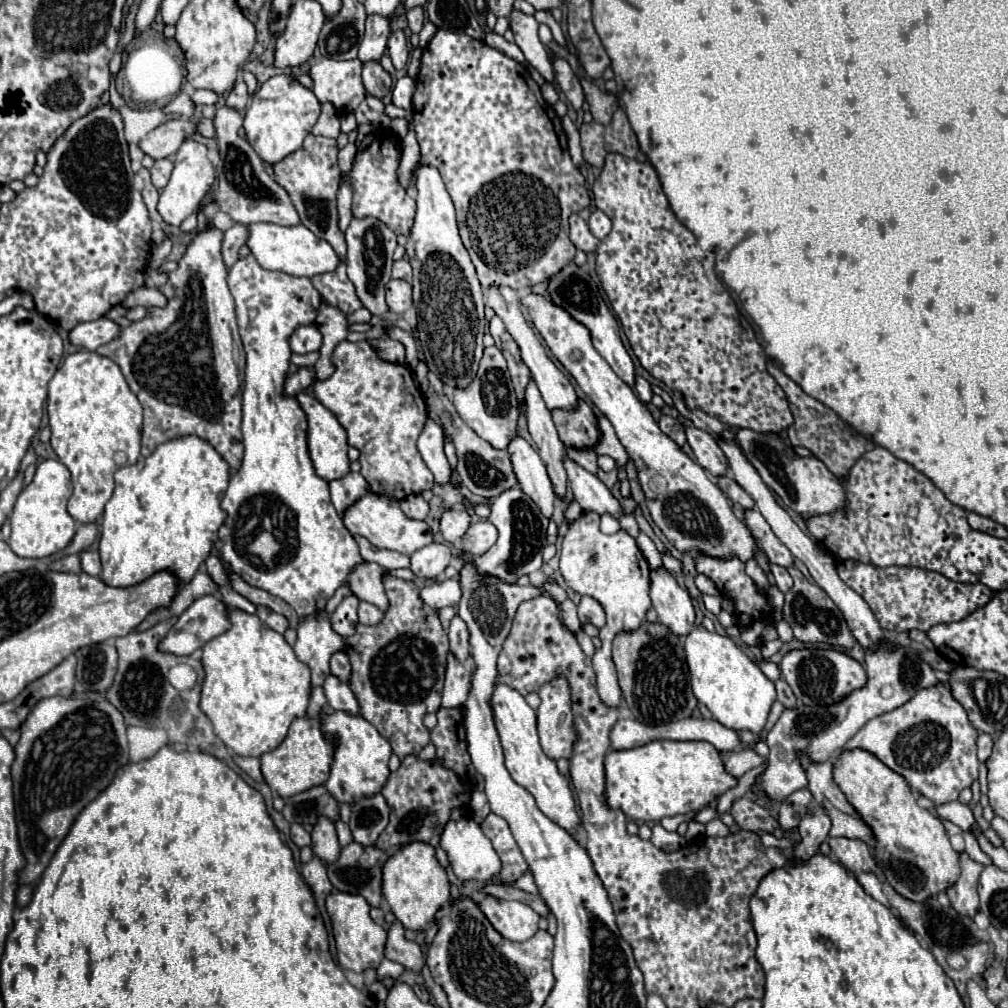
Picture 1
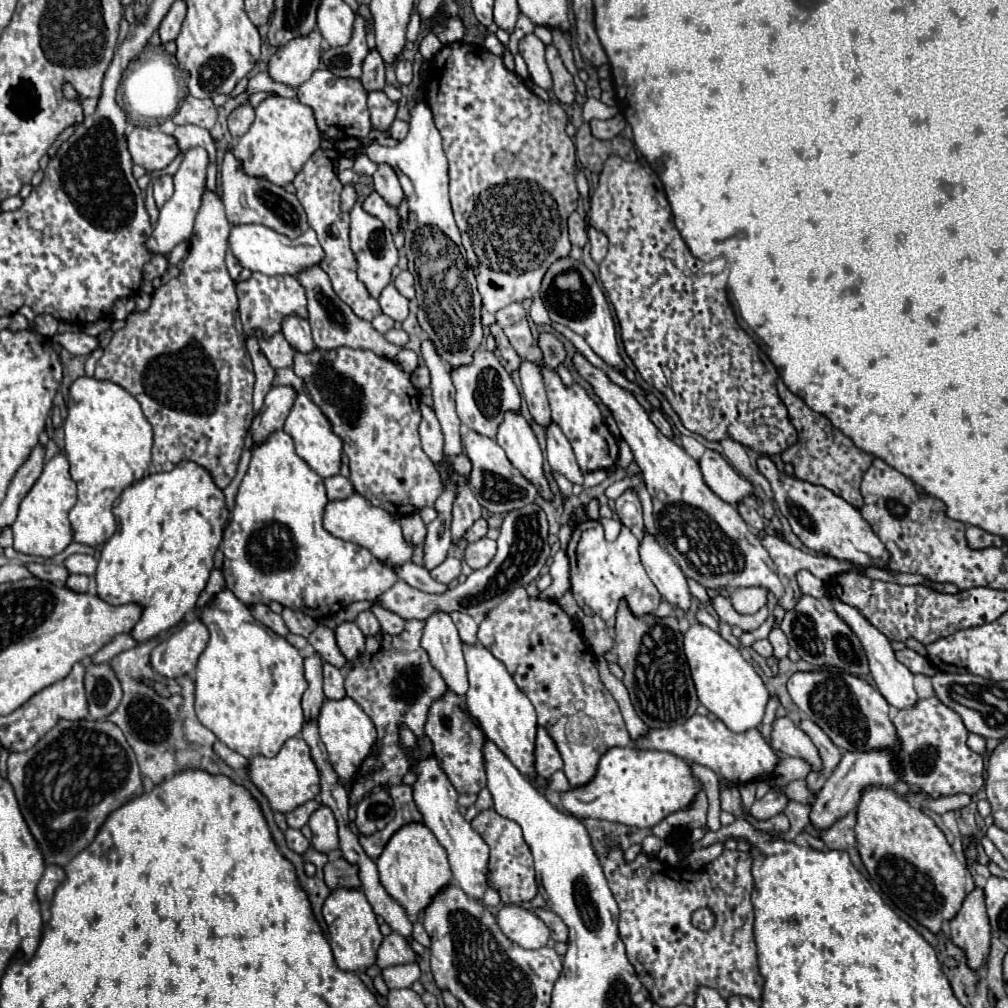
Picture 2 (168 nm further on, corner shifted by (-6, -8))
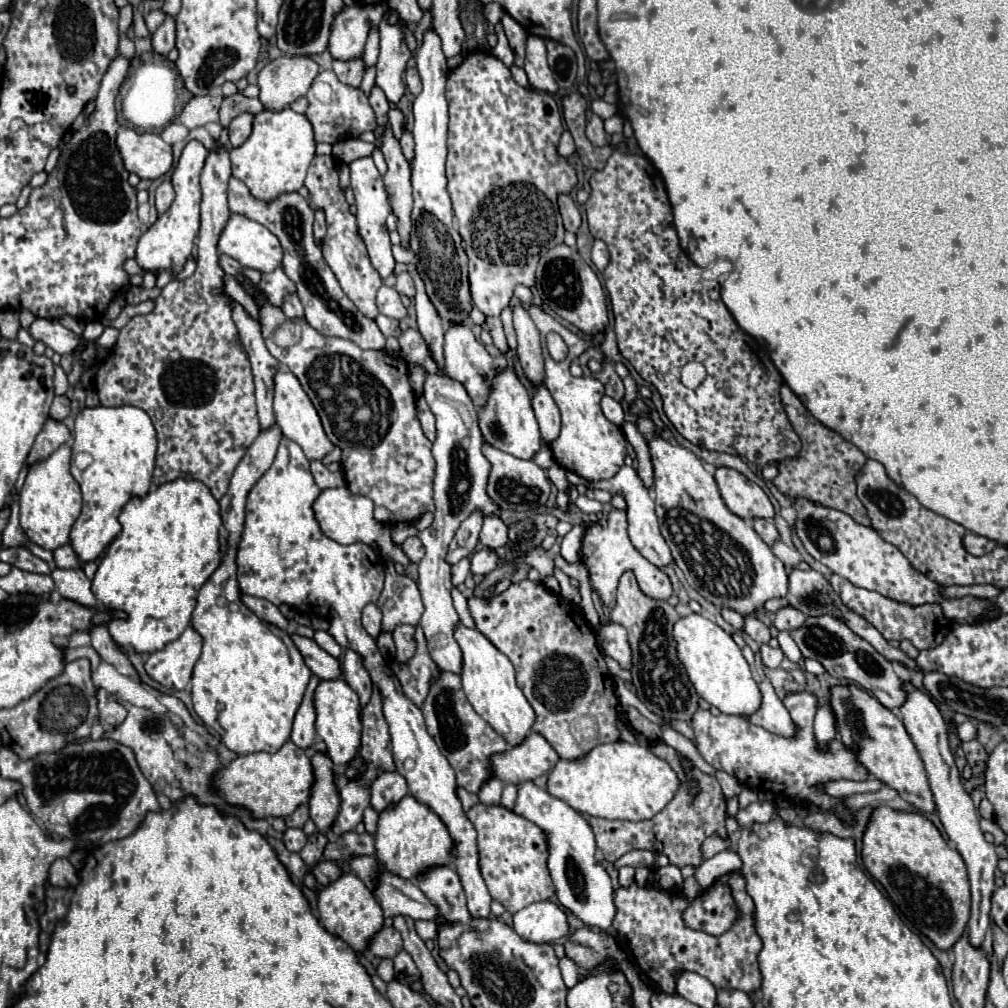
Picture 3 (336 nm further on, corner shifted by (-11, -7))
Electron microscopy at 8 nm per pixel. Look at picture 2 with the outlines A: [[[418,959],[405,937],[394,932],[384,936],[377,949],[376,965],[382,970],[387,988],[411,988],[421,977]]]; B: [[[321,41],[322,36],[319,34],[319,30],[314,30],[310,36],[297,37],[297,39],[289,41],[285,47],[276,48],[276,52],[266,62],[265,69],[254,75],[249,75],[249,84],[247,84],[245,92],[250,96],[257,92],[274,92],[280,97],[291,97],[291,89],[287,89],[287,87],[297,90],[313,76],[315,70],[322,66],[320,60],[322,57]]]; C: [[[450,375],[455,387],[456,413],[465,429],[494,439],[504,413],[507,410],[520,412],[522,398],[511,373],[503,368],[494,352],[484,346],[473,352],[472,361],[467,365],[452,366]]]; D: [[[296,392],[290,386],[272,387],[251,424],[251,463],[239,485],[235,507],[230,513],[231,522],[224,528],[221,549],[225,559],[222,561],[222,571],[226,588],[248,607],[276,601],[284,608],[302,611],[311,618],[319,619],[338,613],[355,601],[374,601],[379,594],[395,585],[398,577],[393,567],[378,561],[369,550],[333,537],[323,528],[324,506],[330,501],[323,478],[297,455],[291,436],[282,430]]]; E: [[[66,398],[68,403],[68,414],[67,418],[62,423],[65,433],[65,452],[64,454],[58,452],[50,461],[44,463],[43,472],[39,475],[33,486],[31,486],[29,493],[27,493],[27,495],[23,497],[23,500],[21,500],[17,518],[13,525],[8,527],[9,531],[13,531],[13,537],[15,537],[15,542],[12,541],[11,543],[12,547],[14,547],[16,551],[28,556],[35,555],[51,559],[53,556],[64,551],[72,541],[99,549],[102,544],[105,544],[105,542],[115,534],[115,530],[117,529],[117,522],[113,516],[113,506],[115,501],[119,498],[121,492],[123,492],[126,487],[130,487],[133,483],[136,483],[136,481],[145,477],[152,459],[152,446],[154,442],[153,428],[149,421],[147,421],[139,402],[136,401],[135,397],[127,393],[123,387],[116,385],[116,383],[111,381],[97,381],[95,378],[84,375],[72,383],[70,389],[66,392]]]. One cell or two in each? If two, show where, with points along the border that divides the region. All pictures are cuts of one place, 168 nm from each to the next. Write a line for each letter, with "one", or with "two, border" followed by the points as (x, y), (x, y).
A: two, border (416, 962), (392, 964), (381, 969)
B: two, border (264, 70), (271, 79), (287, 86)
C: one
D: two, border (281, 430), (273, 432), (252, 450)
E: two, border (64, 453), (69, 465), (70, 478), (77, 491), (76, 501), (67, 515), (73, 540)

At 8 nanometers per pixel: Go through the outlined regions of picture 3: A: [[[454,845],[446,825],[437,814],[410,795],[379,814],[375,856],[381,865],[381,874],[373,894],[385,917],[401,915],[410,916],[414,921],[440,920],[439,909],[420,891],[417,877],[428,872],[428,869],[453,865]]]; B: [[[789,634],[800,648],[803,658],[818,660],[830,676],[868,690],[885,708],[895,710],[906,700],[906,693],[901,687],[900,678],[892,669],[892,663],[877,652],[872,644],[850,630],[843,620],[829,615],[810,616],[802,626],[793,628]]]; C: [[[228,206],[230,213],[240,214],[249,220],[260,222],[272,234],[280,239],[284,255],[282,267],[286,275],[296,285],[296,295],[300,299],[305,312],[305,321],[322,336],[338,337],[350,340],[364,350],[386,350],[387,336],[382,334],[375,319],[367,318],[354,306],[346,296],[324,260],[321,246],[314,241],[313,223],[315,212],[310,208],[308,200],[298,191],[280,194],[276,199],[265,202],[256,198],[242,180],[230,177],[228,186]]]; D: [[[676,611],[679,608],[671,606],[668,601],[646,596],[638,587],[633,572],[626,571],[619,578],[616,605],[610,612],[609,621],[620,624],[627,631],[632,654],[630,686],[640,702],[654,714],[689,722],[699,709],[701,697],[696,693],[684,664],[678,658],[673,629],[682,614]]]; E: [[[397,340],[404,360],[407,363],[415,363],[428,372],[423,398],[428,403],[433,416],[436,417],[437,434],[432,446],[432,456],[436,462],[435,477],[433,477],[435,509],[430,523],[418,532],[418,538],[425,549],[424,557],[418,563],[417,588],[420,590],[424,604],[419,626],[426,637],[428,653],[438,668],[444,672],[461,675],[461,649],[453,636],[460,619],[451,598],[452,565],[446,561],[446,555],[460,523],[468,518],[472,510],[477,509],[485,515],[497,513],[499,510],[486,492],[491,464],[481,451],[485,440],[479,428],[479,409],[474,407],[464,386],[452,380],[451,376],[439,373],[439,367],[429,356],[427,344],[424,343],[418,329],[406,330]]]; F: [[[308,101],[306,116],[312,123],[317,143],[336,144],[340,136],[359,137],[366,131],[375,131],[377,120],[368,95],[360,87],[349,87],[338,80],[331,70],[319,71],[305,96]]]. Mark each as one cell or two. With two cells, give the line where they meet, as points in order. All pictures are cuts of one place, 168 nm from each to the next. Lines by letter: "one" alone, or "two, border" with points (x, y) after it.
A: two, border (381, 864), (395, 875), (416, 881)
B: one
C: one
D: one
E: one
F: one

